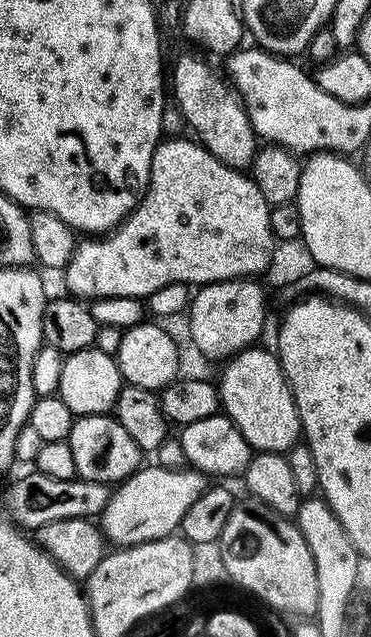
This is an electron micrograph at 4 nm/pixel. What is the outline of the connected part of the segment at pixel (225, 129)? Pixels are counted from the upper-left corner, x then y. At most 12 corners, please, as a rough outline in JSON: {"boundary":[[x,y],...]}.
{"boundary":[[198,56],[174,64],[172,100],[230,168],[260,141],[229,79]]}

